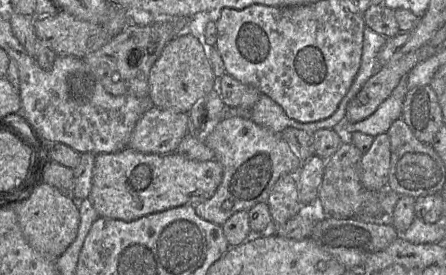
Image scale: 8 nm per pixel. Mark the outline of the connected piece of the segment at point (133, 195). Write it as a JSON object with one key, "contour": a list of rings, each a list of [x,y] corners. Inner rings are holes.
{"contour":[[[126,147],[118,152],[96,155],[89,198],[99,217],[131,222],[148,214],[203,202],[214,195],[222,181],[222,177],[222,166],[215,159],[196,161],[176,152],[168,154],[141,153]]]}

